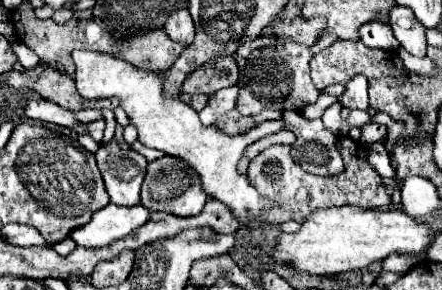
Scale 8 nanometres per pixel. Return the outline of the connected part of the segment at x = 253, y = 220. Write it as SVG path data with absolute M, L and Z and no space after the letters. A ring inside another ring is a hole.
M73 51L73 61L77 67L75 83L81 97L85 99L117 97L121 109L129 117L129 123L137 127L139 141L145 147L159 149L165 155L183 159L187 165L191 165L191 169L197 171L207 197L217 199L229 207L233 217L241 223L241 229L247 231L249 241L253 245L259 245L265 241L265 235L273 227L271 223L265 221L265 215L273 209L273 201L261 197L253 187L253 183L249 181L249 177L237 171L237 165L245 153L245 147L285 127L281 119L265 121L245 135L231 137L221 129L217 129L215 125L209 125L209 127L201 125L199 113L191 105L181 101L181 97L169 99L163 91L167 77L161 71L137 69L123 59L113 57L111 53L99 53L99 51Z

